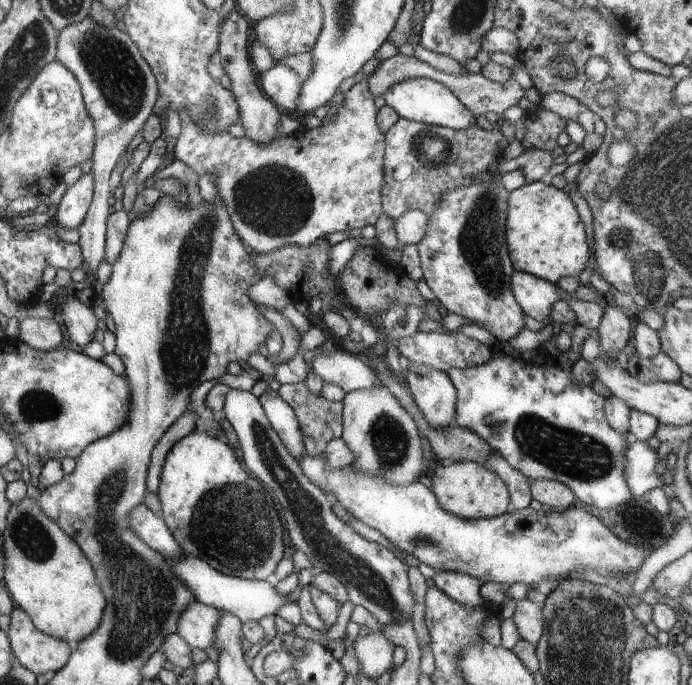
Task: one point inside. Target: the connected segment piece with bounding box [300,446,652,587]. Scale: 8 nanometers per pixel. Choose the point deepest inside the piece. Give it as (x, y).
(527, 546)

